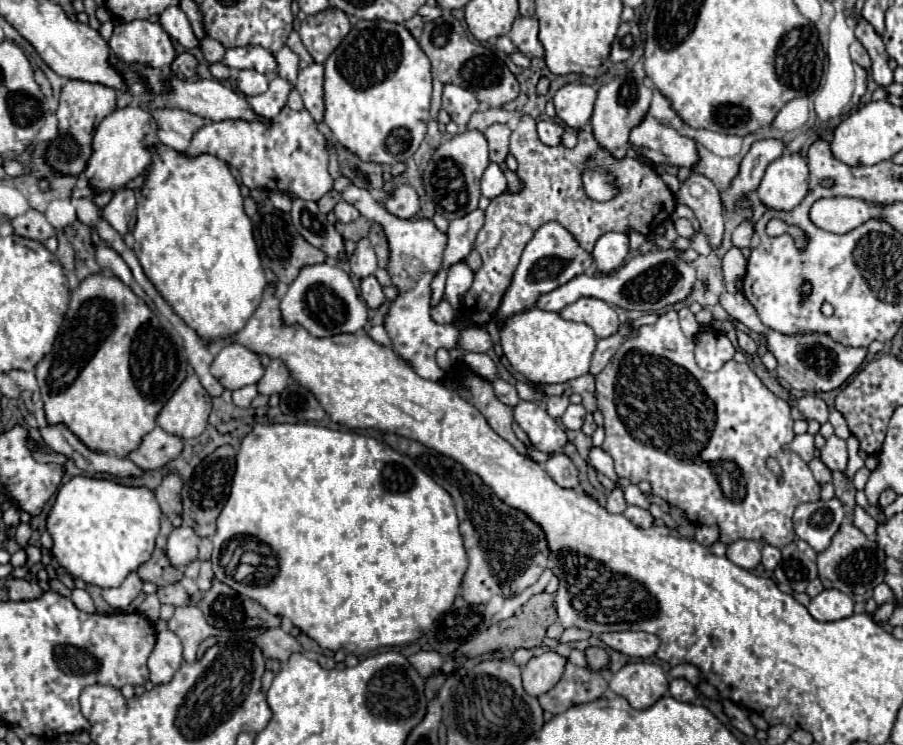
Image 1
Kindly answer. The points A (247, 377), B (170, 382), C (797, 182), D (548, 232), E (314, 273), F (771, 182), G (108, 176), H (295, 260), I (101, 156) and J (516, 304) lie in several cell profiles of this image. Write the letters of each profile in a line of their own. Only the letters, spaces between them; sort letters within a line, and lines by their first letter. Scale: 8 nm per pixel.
A
B
C F
D J
E
G I
H

